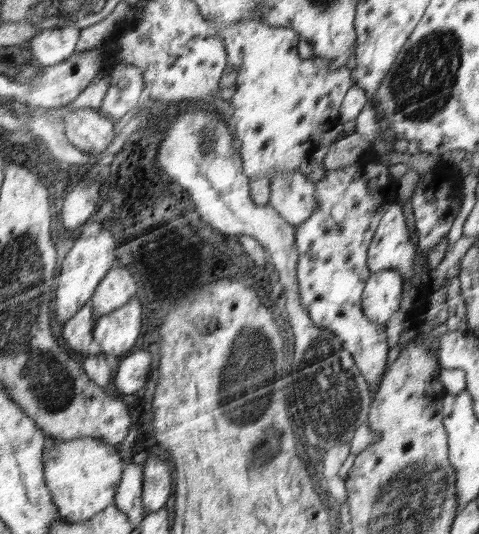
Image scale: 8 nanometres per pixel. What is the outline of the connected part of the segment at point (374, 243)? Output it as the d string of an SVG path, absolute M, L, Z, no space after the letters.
M400 204L389 206L382 215L381 221L371 240L367 255L367 266L371 269L372 273L395 268L396 270L402 271L404 283L407 281L409 286L419 284L419 278L428 276L423 271L423 264L425 262L427 263L427 253L422 252L422 256L419 256L419 259L416 257L417 251L415 246L409 241L408 228L406 227L406 220L404 219L404 215L402 215L402 207Z

